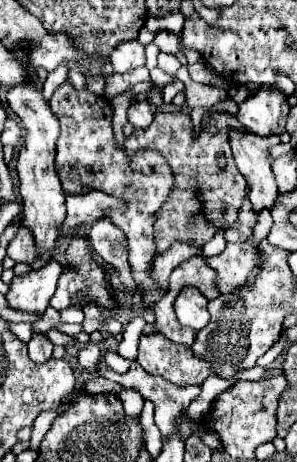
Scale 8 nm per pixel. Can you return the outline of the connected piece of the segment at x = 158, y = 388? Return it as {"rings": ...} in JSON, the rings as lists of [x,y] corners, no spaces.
{"rings":[[[102,361],[102,363],[98,363],[96,371],[98,371],[102,377],[106,377],[106,379],[110,379],[110,381],[114,381],[114,383],[120,383],[122,387],[136,389],[136,391],[142,395],[142,399],[152,401],[152,403],[156,405],[156,427],[160,429],[160,433],[162,433],[162,437],[164,437],[164,439],[170,439],[174,433],[178,433],[178,435],[180,435],[180,439],[182,439],[182,441],[186,441],[186,439],[192,435],[190,419],[186,419],[184,423],[178,423],[178,419],[180,419],[180,417],[182,417],[182,413],[188,409],[190,401],[198,397],[198,393],[201,391],[201,386],[176,386],[160,376],[146,373],[146,371],[144,371],[144,369],[142,369],[136,361],[130,365],[130,369],[128,369],[126,373],[116,373],[116,371],[112,371],[112,369],[110,369],[104,361]]]}

